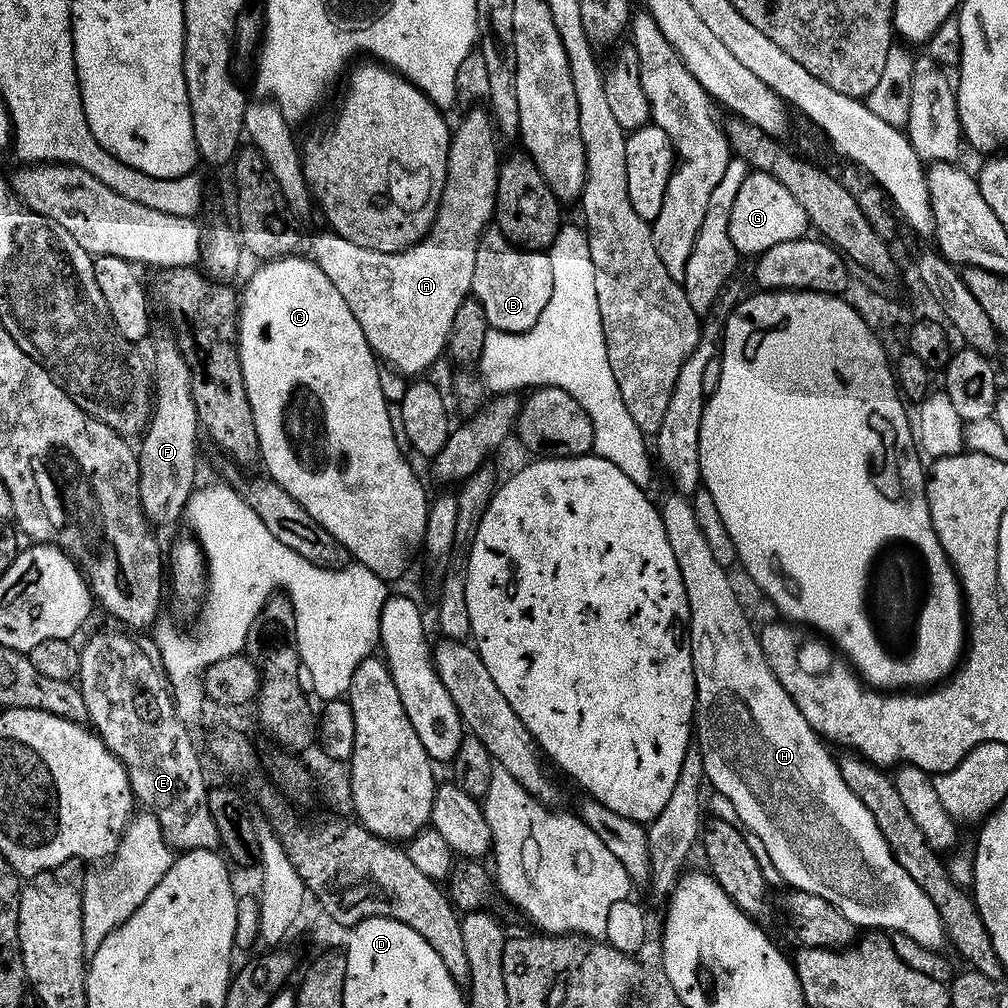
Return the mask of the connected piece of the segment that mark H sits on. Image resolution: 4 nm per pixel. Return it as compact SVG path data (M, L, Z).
M684 494L671 495L659 509L692 611L688 641L692 644L696 679L694 743L701 748L702 758L711 769L710 776L720 783L719 795L730 798L740 824L748 832L758 834L762 846L766 846L766 854L770 854L771 871L776 871L789 884L789 889L826 898L826 902L842 910L857 929L910 934L910 938L922 942L922 946L943 949L946 937L938 910L930 898L926 898L922 886L898 866L886 838L882 838L882 830L878 830L878 822L874 822L874 814L870 814L870 810L862 806L858 794L846 786L837 757L828 753L829 745L823 739L814 738L797 697L793 693L791 696L783 682L772 673L764 657L764 648L728 581L729 573L718 566L698 527L691 499Z

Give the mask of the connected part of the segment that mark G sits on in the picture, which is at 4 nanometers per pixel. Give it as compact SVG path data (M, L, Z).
M749 171L746 182L742 182L738 190L738 198L734 198L734 210L730 210L730 242L734 242L741 257L756 258L778 242L799 240L809 228L806 210L797 208L794 194L790 194L778 178L765 172Z

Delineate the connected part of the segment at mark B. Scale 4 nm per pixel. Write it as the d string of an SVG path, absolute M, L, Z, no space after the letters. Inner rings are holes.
M496 226L489 227L489 228L487 229L487 231L485 231L483 238L481 238L481 240L480 240L480 245L478 246L478 254L477 254L476 257L474 258L474 278L472 279L472 291L471 291L471 295L472 295L473 297L475 297L478 302L480 302L480 303L482 304L482 309L484 309L484 311L485 311L485 316L486 316L486 318L488 319L488 327L489 327L489 329L495 330L495 331L497 331L497 332L525 332L526 330L530 330L530 326L534 326L534 322L538 322L538 318L539 318L540 315L542 314L542 310L546 310L546 304L547 304L547 302L550 300L551 291L552 291L552 289L553 289L553 271L550 270L550 269L547 268L547 267L545 267L545 268L540 267L541 269L540 269L540 268L536 268L536 264L535 264L534 261L532 261L532 260L524 260L524 259L526 259L526 258L529 257L529 256L530 256L529 250L527 250L526 248L519 248L519 247L515 246L514 244L512 244L511 241L509 241L509 240L507 239L507 237L505 237L505 236L503 235L503 233L500 232L500 229L499 229L498 227L496 227ZM515 260L524 260L524 261L522 261L521 264L520 264L520 268L521 268L521 270L524 271L524 272L516 272L515 266L512 265L512 263L514 263Z

